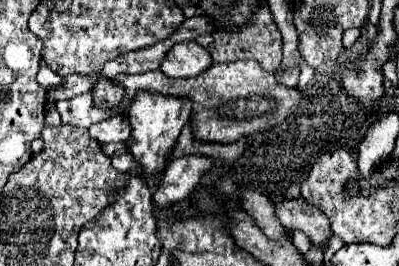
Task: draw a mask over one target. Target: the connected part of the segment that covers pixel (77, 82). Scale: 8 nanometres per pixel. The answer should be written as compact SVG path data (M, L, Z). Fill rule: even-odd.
M70 74L64 78L64 90L52 90L52 94L48 94L48 102L52 102L52 98L56 100L68 100L72 96L90 92L94 86L96 78L88 78L82 74Z

